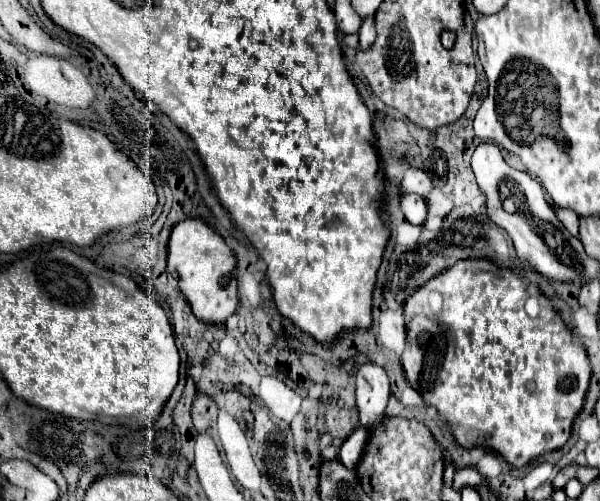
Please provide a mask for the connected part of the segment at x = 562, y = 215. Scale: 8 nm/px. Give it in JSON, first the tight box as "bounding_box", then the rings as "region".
{"bounding_box":[556,209,578,237],"region":[[[556,209],[556,215],[558,215],[558,219],[562,221],[562,225],[564,225],[574,237],[578,237],[578,215],[576,215],[574,211],[570,211],[570,209]]]}

